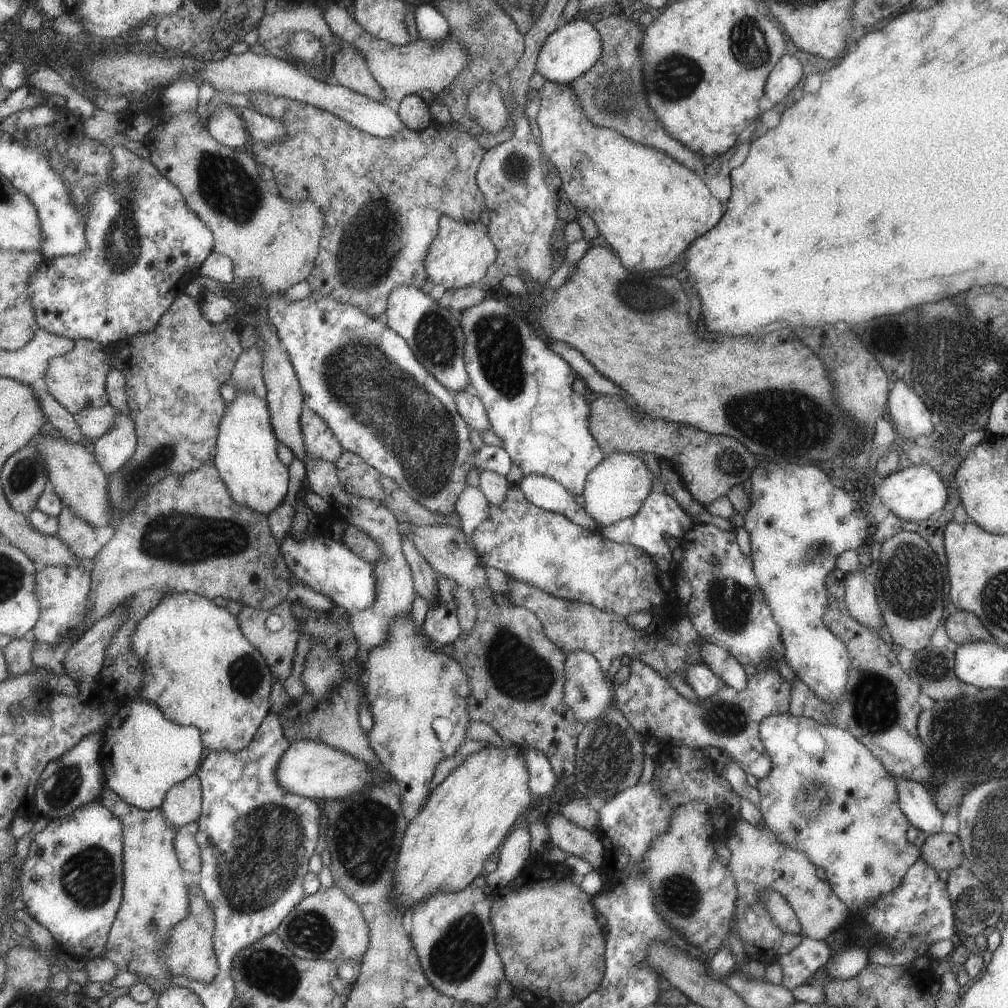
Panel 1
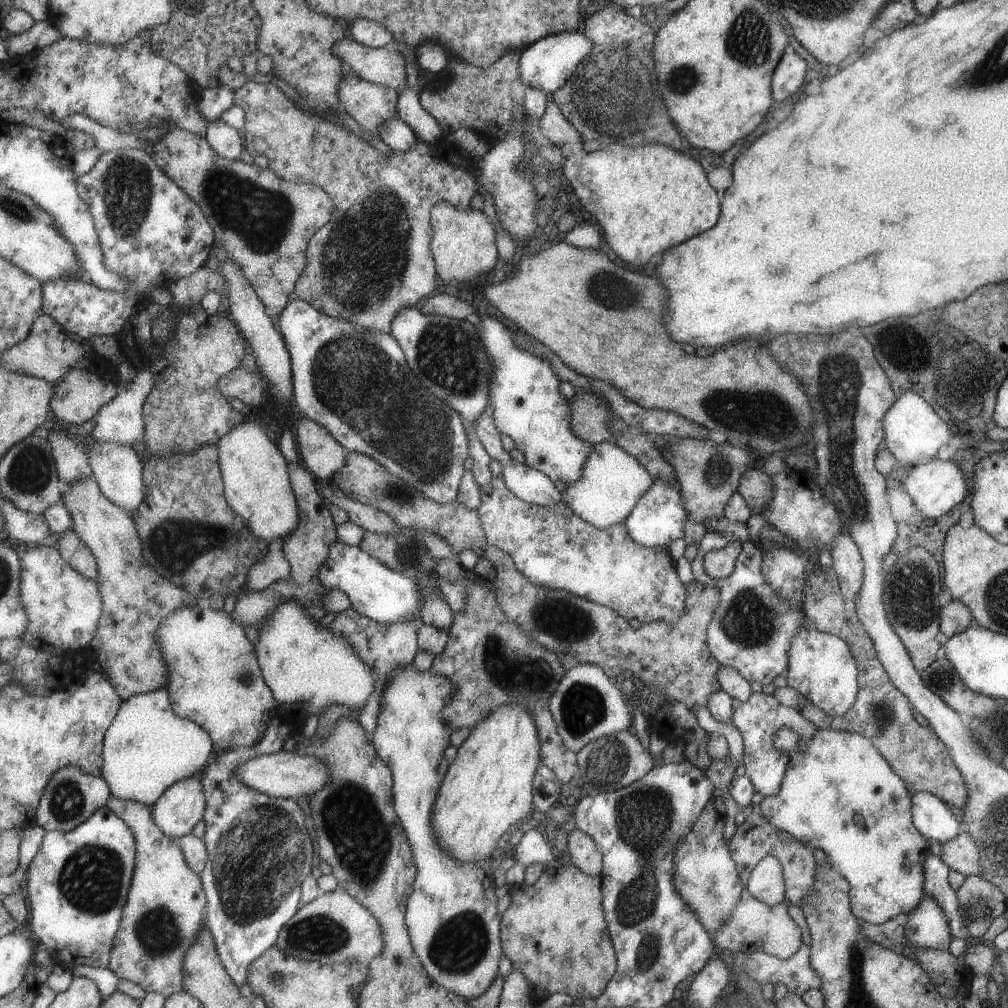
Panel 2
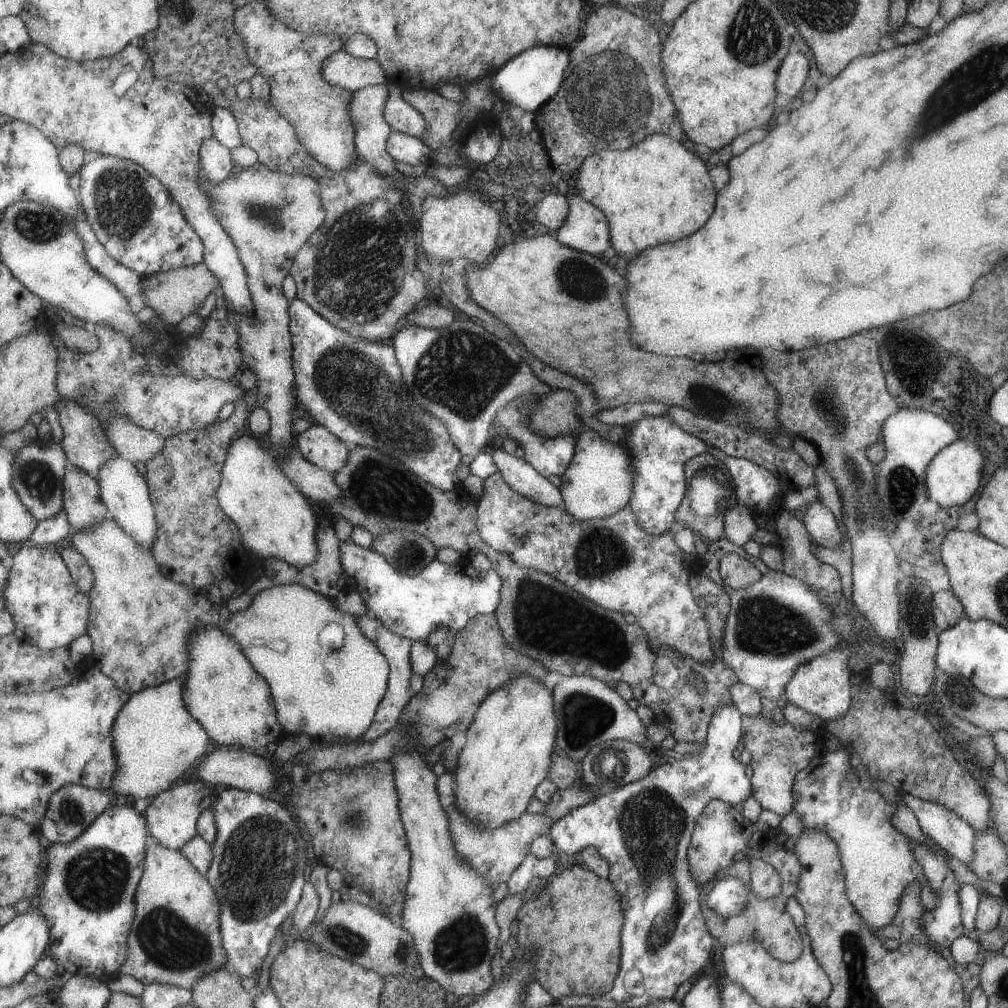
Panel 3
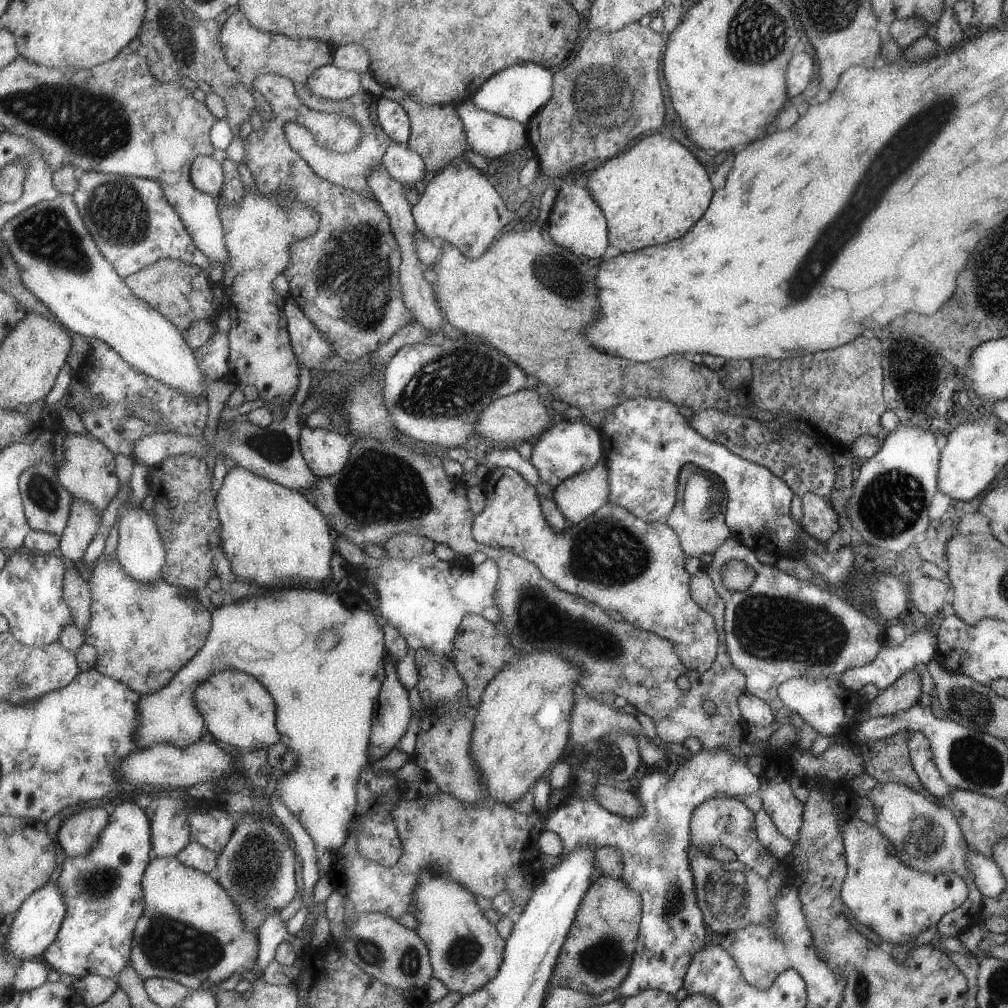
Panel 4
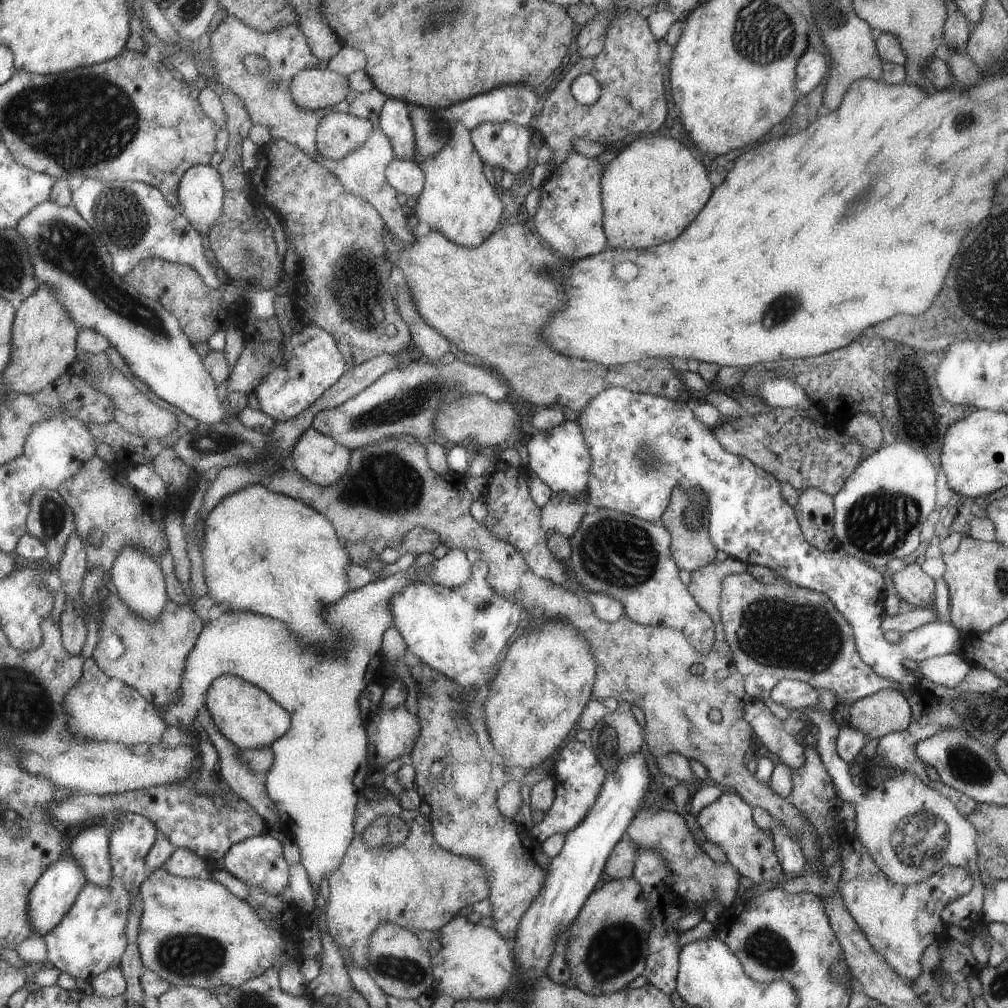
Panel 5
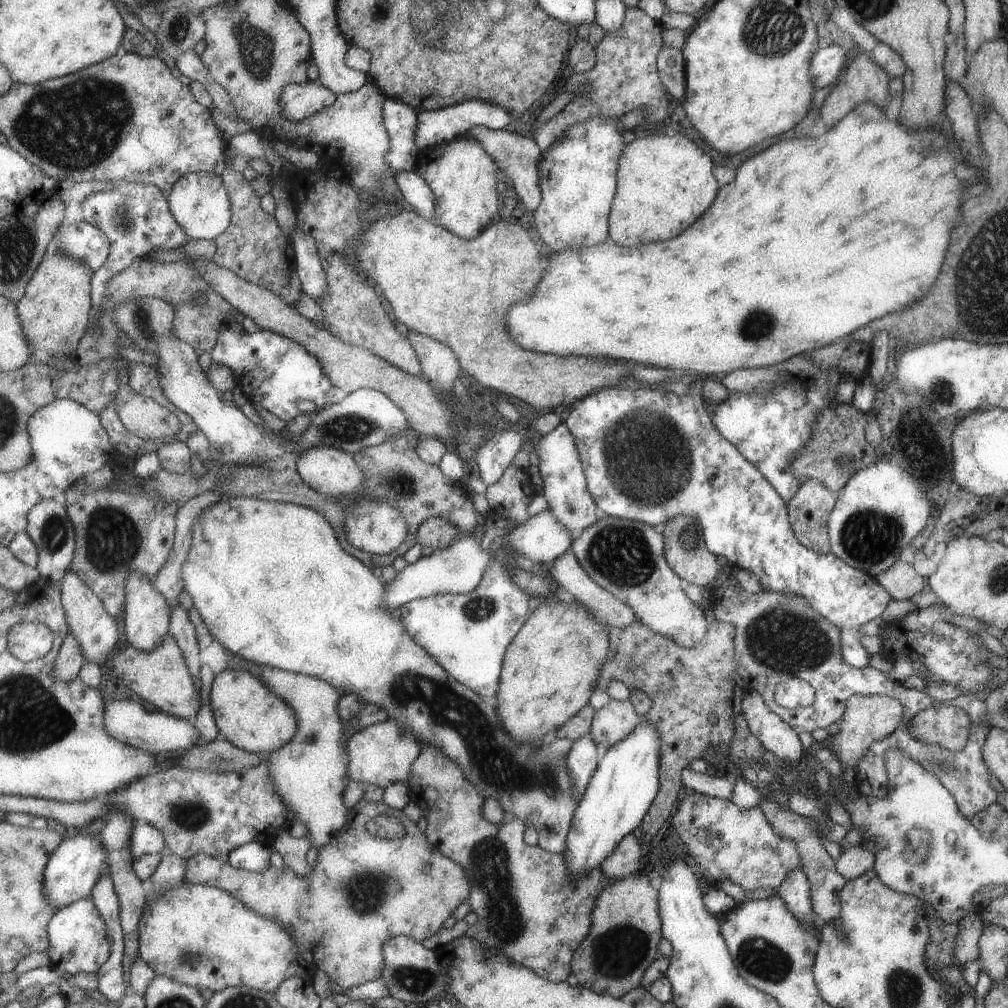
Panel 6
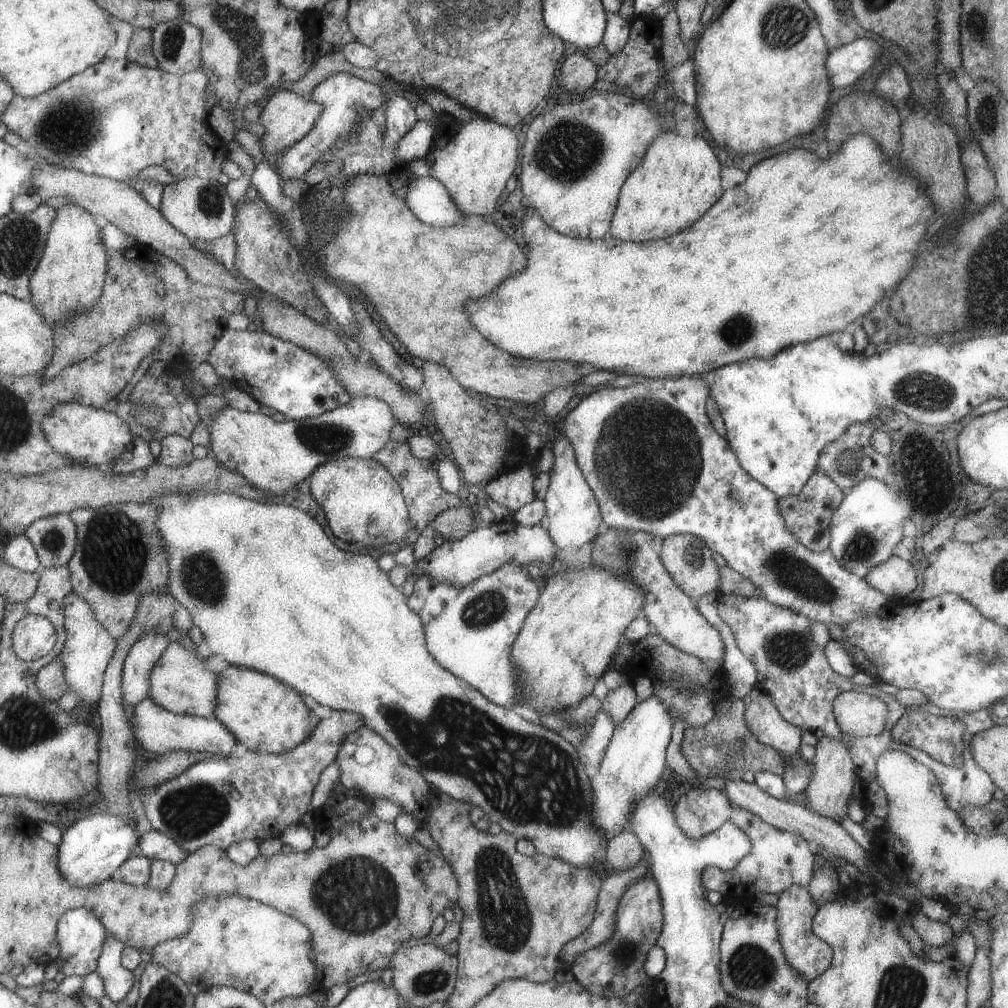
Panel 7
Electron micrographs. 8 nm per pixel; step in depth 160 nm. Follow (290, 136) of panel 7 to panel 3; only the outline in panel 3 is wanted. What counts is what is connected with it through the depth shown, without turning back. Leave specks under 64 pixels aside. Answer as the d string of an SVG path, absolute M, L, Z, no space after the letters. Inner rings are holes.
M339 50L322 63L323 80L331 86L353 93L369 85L386 83L386 74L377 60L359 60Z

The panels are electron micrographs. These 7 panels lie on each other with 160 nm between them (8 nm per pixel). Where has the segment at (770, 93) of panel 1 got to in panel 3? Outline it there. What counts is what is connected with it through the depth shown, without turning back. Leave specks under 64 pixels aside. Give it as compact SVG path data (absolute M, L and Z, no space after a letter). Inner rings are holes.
M801 52L787 54L783 66L779 66L779 82L775 82L775 89L779 94L795 97L801 90L809 72L809 62Z

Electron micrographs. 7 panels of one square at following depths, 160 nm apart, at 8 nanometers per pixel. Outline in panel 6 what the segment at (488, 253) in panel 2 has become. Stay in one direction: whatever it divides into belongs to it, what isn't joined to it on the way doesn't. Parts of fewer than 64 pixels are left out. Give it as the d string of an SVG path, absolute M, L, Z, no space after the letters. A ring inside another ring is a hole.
M469 134L456 136L444 144L443 148L436 148L437 156L431 156L425 164L419 164L419 174L426 179L433 191L434 211L432 219L459 238L472 239L493 220L497 214L497 180L494 159L486 153L483 147Z

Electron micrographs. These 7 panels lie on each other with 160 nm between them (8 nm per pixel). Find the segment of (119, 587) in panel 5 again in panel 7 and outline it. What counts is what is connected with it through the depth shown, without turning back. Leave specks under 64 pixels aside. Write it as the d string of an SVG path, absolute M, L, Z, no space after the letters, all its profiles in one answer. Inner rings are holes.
M147 633L134 642L124 664L124 703L138 705L149 697L150 674L171 642L167 635Z

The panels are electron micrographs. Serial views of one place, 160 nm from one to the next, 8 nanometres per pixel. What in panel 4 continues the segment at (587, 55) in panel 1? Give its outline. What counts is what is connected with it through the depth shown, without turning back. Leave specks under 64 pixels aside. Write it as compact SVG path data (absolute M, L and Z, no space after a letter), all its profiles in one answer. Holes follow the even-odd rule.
M517 63L495 74L495 78L491 78L487 86L483 84L470 99L481 110L526 124L531 116L550 100L553 78L554 74L551 74L549 67L544 67L541 63Z

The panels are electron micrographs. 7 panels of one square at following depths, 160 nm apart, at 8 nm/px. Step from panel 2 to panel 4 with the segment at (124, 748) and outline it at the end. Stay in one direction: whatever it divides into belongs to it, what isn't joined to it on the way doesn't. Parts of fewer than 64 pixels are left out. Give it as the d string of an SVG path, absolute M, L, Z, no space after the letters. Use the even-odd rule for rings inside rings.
M289 587L288 589L279 589L276 593L265 593L264 596L252 596L246 597L239 602L231 603L230 605L222 605L214 610L212 613L212 629L209 633L205 646L198 652L198 656L194 658L187 666L184 666L174 677L173 680L163 689L158 690L156 693L142 695L141 702L139 702L139 714L138 729L134 730L134 739L136 740L137 750L143 751L144 749L150 749L156 744L168 744L176 747L186 747L195 744L201 740L203 736L203 730L205 730L205 719L200 713L200 710L196 706L196 690L202 682L205 682L213 673L225 670L225 669L237 669L245 671L247 674L253 675L259 679L259 682L263 683L263 686L270 690L270 693L274 695L276 706L278 707L278 729L281 734L281 741L288 744L292 751L296 752L297 758L299 758L299 766L293 769L293 772L282 775L277 780L277 790L280 790L280 796L282 803L291 810L292 814L299 820L301 826L305 828L305 831L311 836L315 848L317 850L317 865L319 876L325 873L329 873L329 868L333 858L333 854L343 844L347 834L349 832L349 816L353 814L353 808L355 808L357 802L357 791L355 785L357 784L358 776L361 774L362 766L369 763L368 760L368 746L369 740L369 726L372 726L374 718L371 718L371 706L373 706L373 700L376 700L375 696L378 696L380 687L384 680L385 674L385 650L384 640L382 637L382 631L378 627L375 621L375 616L369 610L369 607L361 602L359 596L348 595L346 592L333 592L326 593L325 591L317 591L315 589L295 588ZM332 626L332 629L337 633L338 643L329 649L329 652L323 652L319 648L319 634L322 630Z

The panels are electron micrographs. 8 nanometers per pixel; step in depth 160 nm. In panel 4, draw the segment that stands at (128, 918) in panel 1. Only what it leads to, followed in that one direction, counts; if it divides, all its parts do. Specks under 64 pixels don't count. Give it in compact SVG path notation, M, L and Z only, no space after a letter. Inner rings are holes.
M157 857L153 858L150 865L147 867L146 873L144 874L143 886L145 895L144 903L146 907L143 916L138 920L134 932L131 964L145 981L153 977L171 979L175 982L184 984L190 989L197 990L201 989L201 986L203 986L205 982L208 982L209 986L217 984L217 982L223 982L223 980L231 978L235 972L239 972L240 970L250 970L253 972L254 968L257 966L257 956L259 956L259 940L257 939L257 933L249 931L246 928L246 922L243 920L240 908L235 904L229 891L218 881L218 879L211 878L208 873L197 870L195 867L187 866L180 858Z

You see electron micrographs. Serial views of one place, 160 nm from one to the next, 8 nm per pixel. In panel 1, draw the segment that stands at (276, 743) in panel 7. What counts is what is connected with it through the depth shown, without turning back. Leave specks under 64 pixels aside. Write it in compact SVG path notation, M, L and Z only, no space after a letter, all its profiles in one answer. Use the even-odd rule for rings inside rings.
M193 591L166 595L139 621L132 634L131 650L144 666L144 687L139 698L155 703L177 724L199 728L211 751L238 753L246 749L272 712L274 675L269 663L246 637L238 616L215 604L214 599Z

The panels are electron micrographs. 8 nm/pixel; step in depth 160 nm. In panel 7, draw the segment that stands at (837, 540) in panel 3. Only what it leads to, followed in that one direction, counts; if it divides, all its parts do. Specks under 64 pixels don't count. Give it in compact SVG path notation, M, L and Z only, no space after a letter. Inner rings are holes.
M815 470L807 478L802 486L801 492L779 498L779 506L782 517L785 519L785 525L790 533L807 550L821 552L828 548L828 531L830 516L833 509L841 502L844 490L840 489L827 475Z

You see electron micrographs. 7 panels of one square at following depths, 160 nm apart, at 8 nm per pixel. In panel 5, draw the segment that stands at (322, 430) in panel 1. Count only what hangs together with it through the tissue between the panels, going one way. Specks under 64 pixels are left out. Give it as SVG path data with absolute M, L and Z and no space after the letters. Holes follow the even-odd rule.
M311 427L296 442L290 462L314 483L325 486L345 472L349 459L345 445Z

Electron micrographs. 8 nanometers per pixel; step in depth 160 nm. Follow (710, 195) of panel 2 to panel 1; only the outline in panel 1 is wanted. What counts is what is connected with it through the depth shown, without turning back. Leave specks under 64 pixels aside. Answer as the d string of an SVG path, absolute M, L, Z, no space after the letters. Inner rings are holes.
M544 81L542 87L535 93L539 98L540 107L536 114L536 123L540 134L540 145L543 147L543 152L547 154L548 160L558 171L557 182L558 186L561 186L563 192L567 198L569 198L571 204L577 211L582 210L590 216L597 226L599 232L600 241L609 247L609 249L619 258L624 267L630 271L637 271L639 273L642 270L659 270L663 266L669 266L685 250L689 248L691 242L705 234L709 229L713 229L715 225L721 220L721 206L719 201L710 193L708 186L703 184L703 180L697 176L696 172L691 172L686 166L679 164L675 159L667 156L663 151L655 150L651 147L640 145L633 142L631 139L625 138L622 134L619 134L616 130L608 129L607 127L600 127L592 125L588 118L582 111L582 104L580 100L575 96L572 88L569 85L563 83L554 83L551 81Z

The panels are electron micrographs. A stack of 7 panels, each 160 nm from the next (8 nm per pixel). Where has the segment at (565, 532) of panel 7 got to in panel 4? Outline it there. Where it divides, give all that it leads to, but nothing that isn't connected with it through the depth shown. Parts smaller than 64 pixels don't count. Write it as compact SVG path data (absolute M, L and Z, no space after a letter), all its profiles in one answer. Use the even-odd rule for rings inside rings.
M565 420L557 424L548 425L545 431L541 432L531 442L532 449L529 458L531 466L535 468L541 482L548 485L551 490L561 481L572 477L573 474L590 469L600 458L602 458L601 439L595 430L585 420Z

